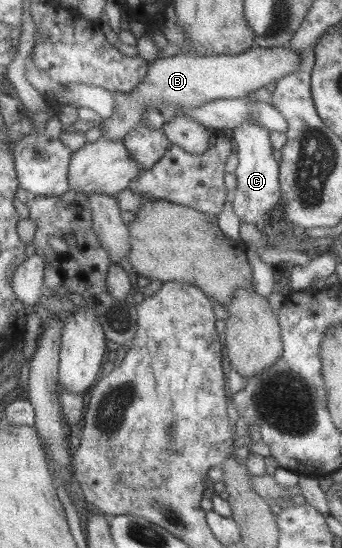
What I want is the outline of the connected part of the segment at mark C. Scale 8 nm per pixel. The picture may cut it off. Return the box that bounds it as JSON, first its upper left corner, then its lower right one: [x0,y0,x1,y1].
[230,121,280,224]

